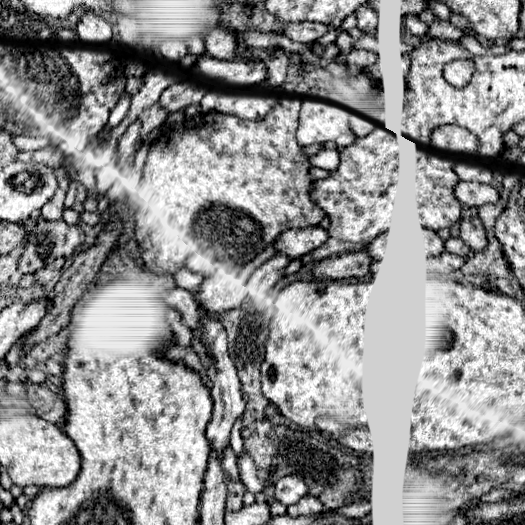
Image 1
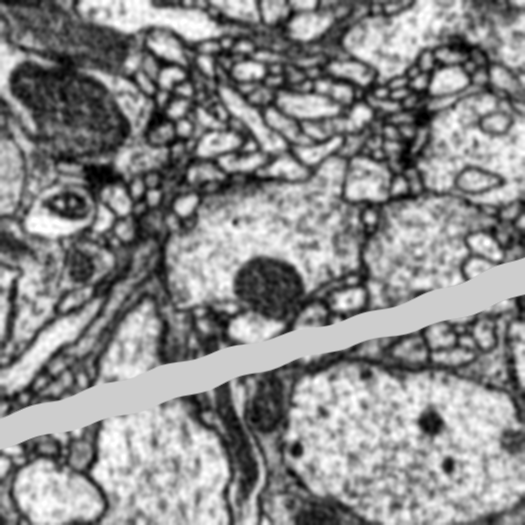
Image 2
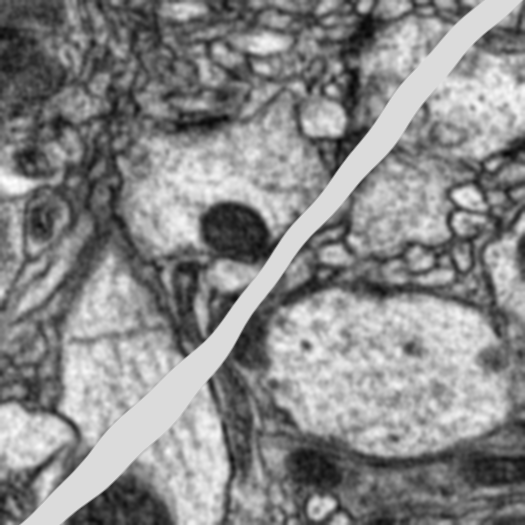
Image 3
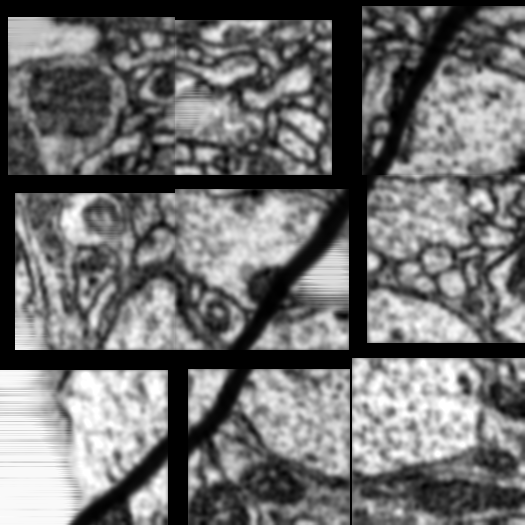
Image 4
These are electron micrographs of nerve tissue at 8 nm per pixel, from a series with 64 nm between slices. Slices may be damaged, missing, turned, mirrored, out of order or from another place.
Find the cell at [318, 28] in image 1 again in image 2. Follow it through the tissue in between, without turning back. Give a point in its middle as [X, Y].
[358, 73]

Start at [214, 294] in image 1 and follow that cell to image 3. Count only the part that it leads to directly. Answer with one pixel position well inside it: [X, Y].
[228, 276]

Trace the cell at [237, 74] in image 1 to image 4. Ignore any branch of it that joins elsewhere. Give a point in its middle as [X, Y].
[312, 128]

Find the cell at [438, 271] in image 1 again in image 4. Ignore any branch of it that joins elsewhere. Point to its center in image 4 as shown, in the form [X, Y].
[452, 284]

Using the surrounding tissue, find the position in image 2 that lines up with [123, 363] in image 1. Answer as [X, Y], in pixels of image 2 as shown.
[154, 419]

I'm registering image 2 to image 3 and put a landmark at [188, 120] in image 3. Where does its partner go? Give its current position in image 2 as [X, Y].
[237, 179]

